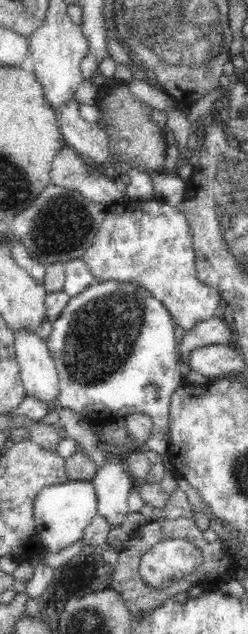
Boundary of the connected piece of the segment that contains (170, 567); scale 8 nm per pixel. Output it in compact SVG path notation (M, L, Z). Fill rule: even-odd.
M163 539L139 559L138 573L143 585L153 591L166 591L202 565L202 548L189 539Z

